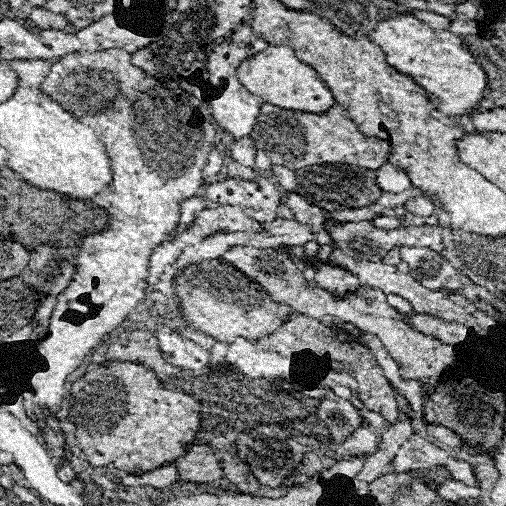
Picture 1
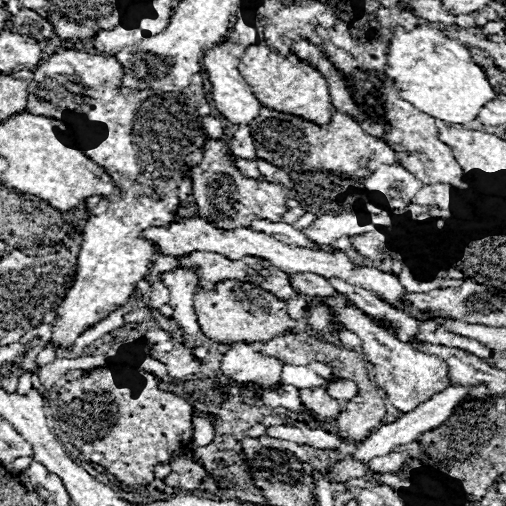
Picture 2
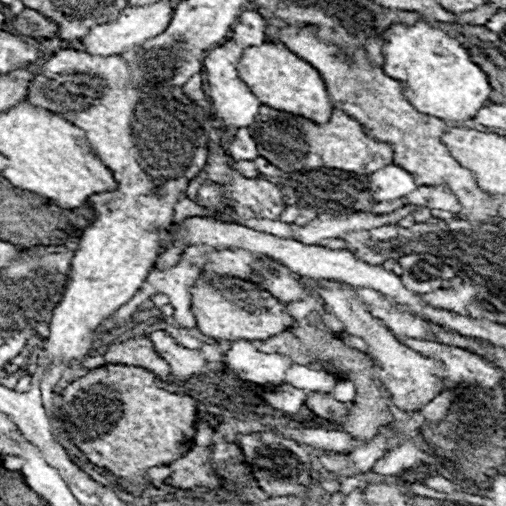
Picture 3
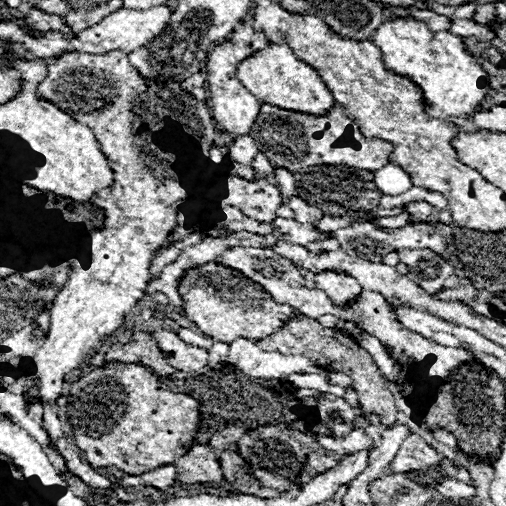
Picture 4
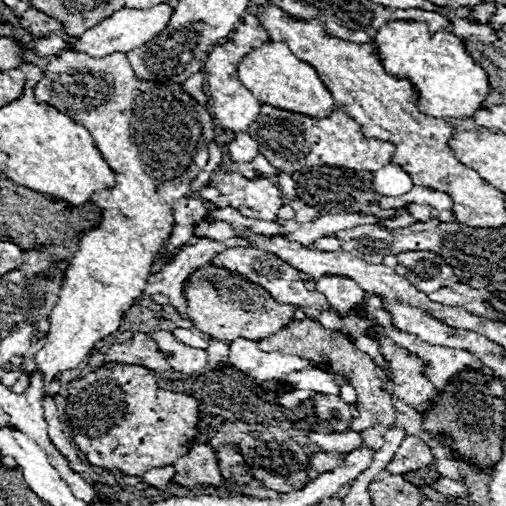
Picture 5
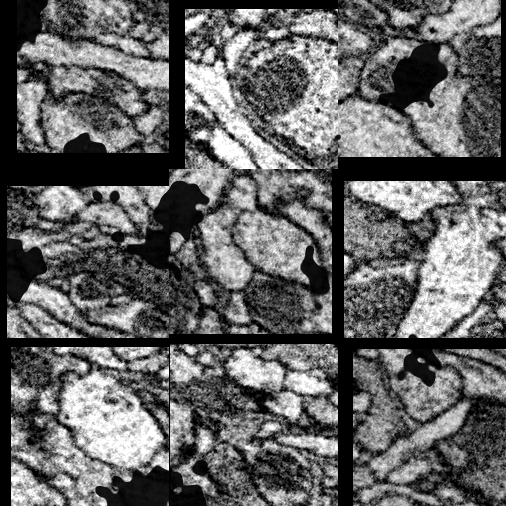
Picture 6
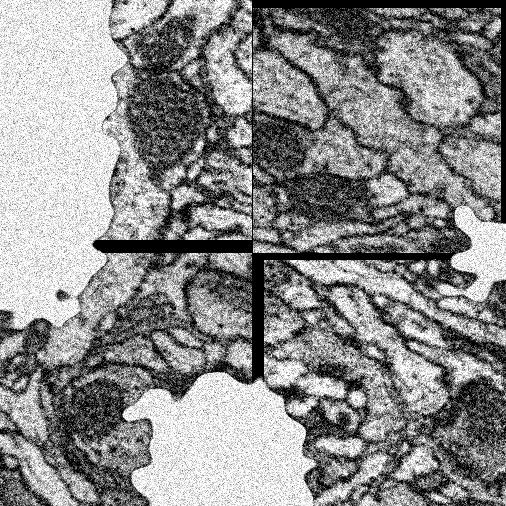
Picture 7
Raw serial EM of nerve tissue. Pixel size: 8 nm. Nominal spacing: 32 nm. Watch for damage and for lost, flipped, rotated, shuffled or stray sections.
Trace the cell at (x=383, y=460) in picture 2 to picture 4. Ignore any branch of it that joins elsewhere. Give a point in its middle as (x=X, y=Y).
(x=415, y=455)

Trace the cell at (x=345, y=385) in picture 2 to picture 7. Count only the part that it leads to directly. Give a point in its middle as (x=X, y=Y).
(x=357, y=398)

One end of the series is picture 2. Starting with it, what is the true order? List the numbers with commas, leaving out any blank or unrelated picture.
2, 6, 3, 7, 5, 4, 1

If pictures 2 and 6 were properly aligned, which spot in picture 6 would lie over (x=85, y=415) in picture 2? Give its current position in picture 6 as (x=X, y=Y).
(x=270, y=86)

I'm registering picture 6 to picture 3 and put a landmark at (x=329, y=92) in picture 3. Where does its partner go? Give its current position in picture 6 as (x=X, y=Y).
(x=323, y=257)

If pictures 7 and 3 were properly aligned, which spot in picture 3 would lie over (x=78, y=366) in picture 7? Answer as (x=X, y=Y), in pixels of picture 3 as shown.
(x=79, y=366)

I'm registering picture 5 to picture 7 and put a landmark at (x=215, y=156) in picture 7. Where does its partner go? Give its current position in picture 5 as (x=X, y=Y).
(x=217, y=170)

